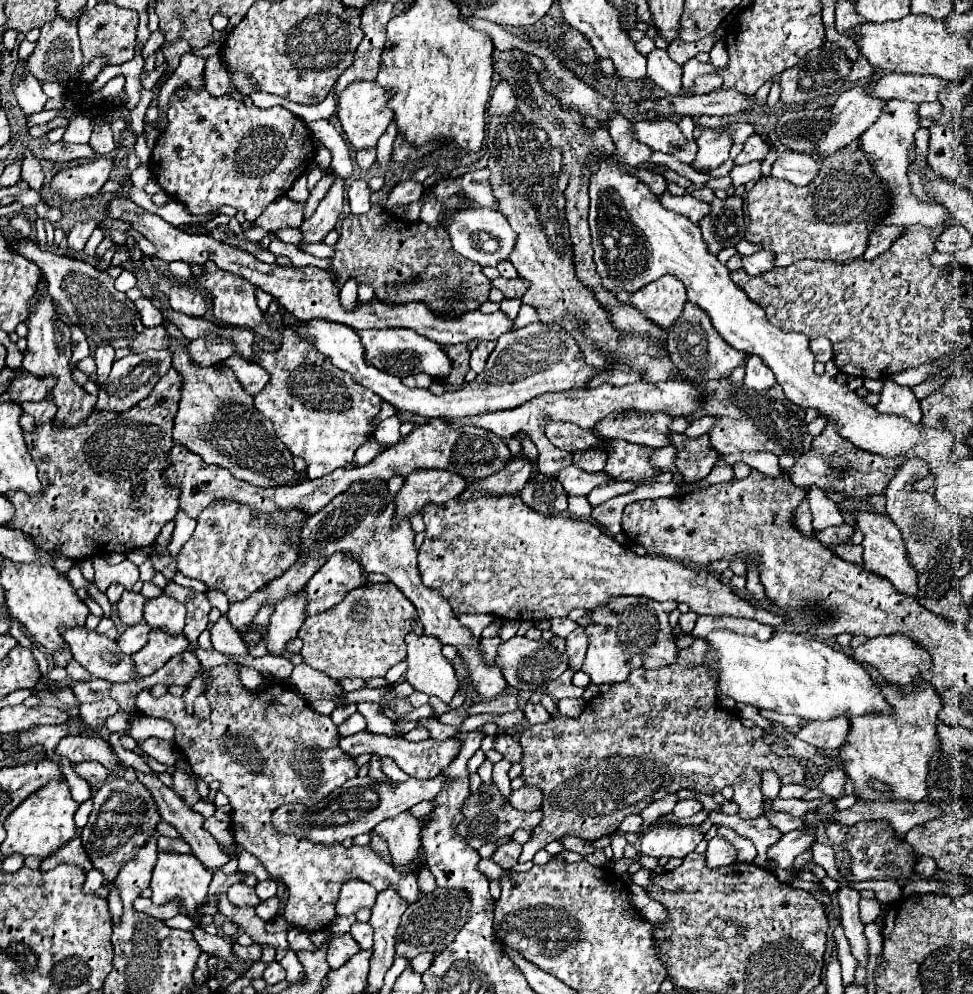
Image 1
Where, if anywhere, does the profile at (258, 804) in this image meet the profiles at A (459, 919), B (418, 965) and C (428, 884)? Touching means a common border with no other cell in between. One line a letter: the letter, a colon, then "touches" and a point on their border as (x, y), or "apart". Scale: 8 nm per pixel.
A: touches (417, 900)
B: apart
C: touches (417, 885)

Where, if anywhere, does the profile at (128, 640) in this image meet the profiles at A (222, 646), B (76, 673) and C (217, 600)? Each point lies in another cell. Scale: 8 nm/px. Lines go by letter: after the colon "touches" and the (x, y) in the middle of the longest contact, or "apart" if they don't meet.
A: apart
B: apart
C: apart

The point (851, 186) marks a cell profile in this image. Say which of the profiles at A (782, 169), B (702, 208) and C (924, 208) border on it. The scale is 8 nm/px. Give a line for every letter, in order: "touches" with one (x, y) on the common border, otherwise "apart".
A: touches (794, 183)
B: apart
C: touches (878, 178)

